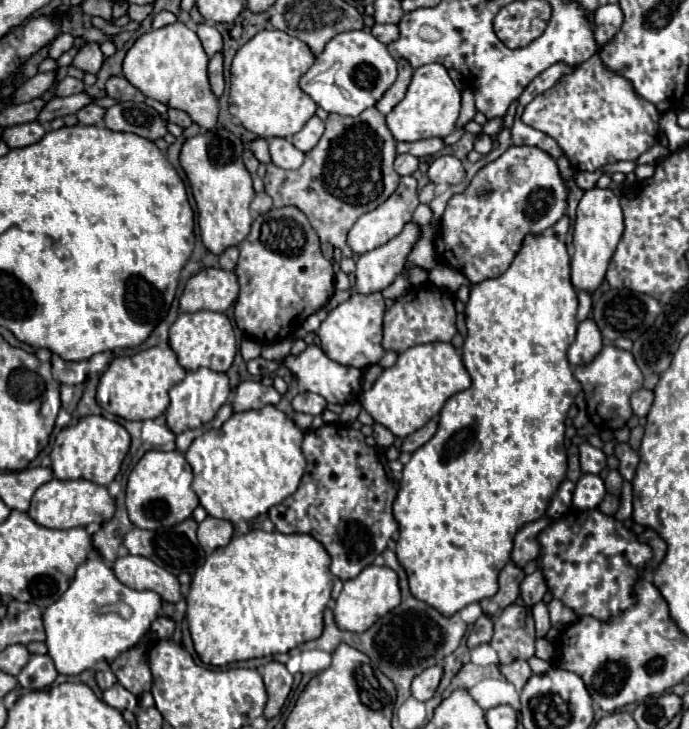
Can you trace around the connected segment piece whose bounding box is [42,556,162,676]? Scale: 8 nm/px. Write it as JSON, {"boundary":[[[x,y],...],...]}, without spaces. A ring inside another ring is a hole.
{"boundary":[[[102,556],[88,558],[76,570],[70,588],[42,612],[48,654],[52,656],[56,670],[66,676],[74,676],[88,668],[94,668],[100,660],[112,662],[144,636],[150,624],[160,616],[160,608],[162,598],[156,592],[132,590],[114,576],[112,568],[102,560]],[[116,602],[128,602],[128,606],[132,608],[132,616],[122,618],[118,612],[102,612],[104,606]]]}

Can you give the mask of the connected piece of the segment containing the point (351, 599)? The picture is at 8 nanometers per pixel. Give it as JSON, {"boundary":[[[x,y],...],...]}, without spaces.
{"boundary":[[[368,566],[356,578],[344,582],[344,588],[342,588],[342,592],[340,592],[338,600],[336,600],[334,622],[342,630],[364,632],[378,618],[382,618],[386,612],[390,612],[398,604],[400,604],[400,588],[398,588],[396,572],[386,568],[386,566]]]}

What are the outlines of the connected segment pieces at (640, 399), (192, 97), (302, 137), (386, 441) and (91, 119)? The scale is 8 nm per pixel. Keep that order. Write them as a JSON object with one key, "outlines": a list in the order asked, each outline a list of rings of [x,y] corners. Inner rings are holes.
{"outlines":[[[[640,388],[638,392],[632,394],[630,402],[632,402],[632,410],[634,410],[636,416],[646,416],[650,406],[652,406],[652,402],[654,402],[654,392],[646,390],[646,388]]],[[[182,22],[168,24],[140,36],[124,58],[124,76],[144,96],[164,102],[170,108],[178,108],[190,114],[200,128],[214,128],[218,116],[218,98],[208,82],[208,56],[198,40],[198,34]]],[[[312,116],[300,132],[296,132],[294,136],[290,136],[290,142],[298,150],[308,152],[308,150],[312,150],[318,144],[318,140],[322,138],[322,134],[324,134],[324,122],[318,116]]],[[[374,424],[374,440],[380,448],[388,448],[394,442],[394,434],[382,424]]],[[[88,104],[86,108],[80,108],[76,112],[76,118],[78,118],[80,124],[102,126],[104,124],[104,108],[100,108],[98,104]]]]}

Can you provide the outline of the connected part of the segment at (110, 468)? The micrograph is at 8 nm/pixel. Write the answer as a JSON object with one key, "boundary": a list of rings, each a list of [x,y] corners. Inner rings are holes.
{"boundary":[[[84,416],[76,424],[58,432],[54,448],[50,452],[54,476],[60,480],[84,478],[102,486],[108,486],[120,472],[122,460],[130,450],[130,434],[126,428],[104,416]]]}

